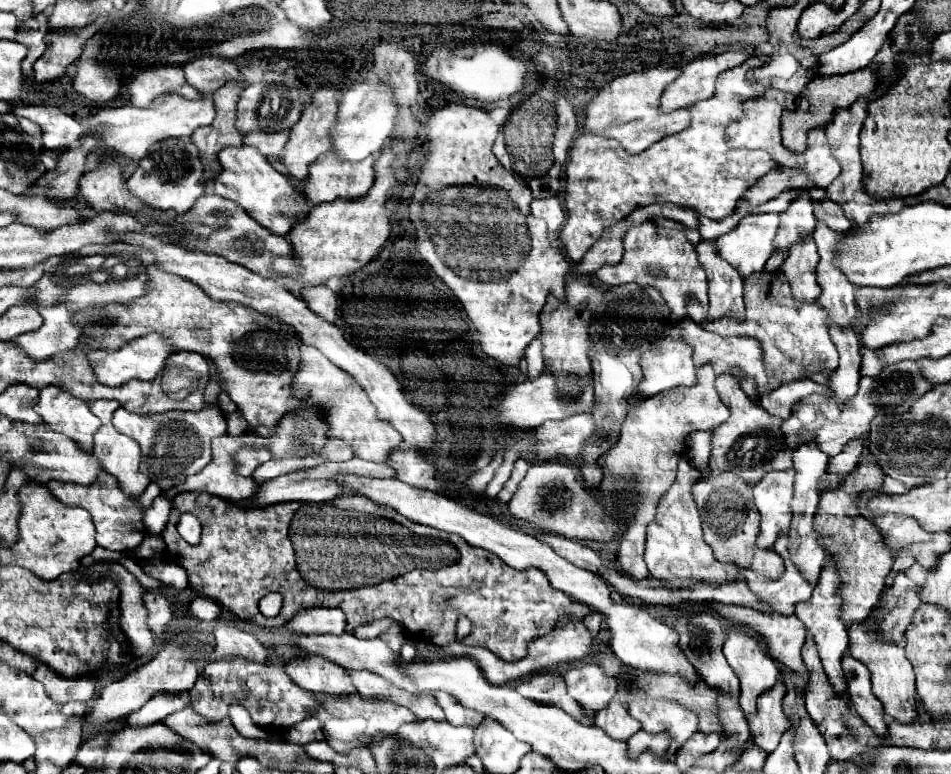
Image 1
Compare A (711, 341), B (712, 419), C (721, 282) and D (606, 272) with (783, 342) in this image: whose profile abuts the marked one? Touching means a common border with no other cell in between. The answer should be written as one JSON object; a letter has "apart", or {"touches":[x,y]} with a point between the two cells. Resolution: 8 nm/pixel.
{"A":{"touches":[739,335]},"B":"apart","C":{"touches":[732,317]},"D":{"touches":[695,300]}}

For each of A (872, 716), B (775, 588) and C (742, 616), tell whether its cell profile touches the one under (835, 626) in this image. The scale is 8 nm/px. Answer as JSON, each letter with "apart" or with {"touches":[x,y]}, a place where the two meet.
{"A":{"touches":[843,674]},"B":{"touches":[803,601]},"C":{"touches":[801,621]}}

